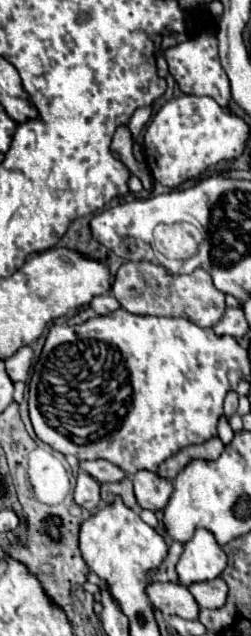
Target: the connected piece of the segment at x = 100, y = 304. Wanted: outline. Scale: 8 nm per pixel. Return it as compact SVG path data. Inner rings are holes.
M100 295L96 299L92 299L90 307L98 313L98 315L108 315L108 313L114 313L116 309L120 309L120 303L114 295Z

